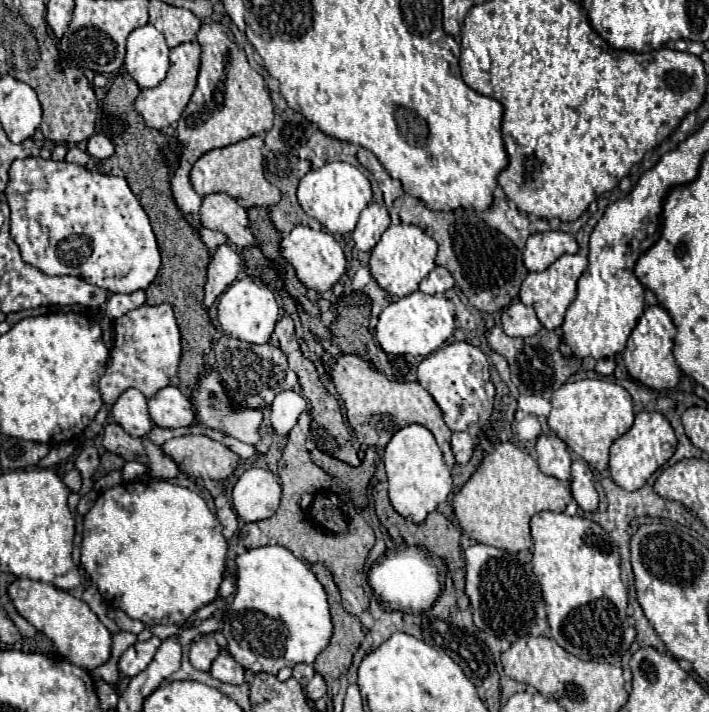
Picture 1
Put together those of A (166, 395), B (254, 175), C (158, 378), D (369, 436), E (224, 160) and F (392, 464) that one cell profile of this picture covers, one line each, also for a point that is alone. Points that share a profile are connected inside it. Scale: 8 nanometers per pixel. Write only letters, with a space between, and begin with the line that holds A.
A
B E
C
D
F

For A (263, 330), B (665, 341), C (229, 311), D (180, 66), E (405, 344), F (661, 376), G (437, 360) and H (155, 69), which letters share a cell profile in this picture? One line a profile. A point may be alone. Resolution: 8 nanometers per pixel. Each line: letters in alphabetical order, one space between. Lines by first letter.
A C
B F
D
E
G
H

